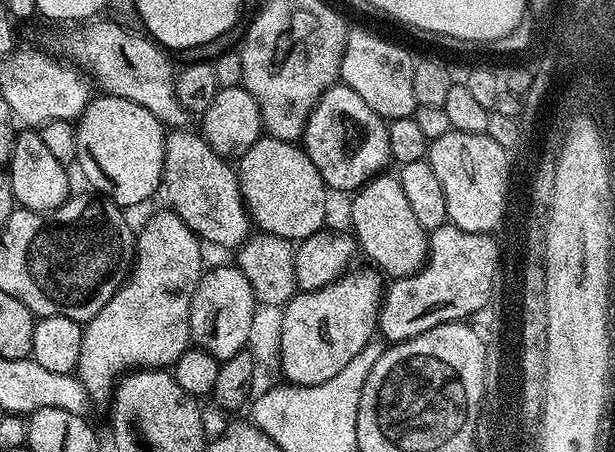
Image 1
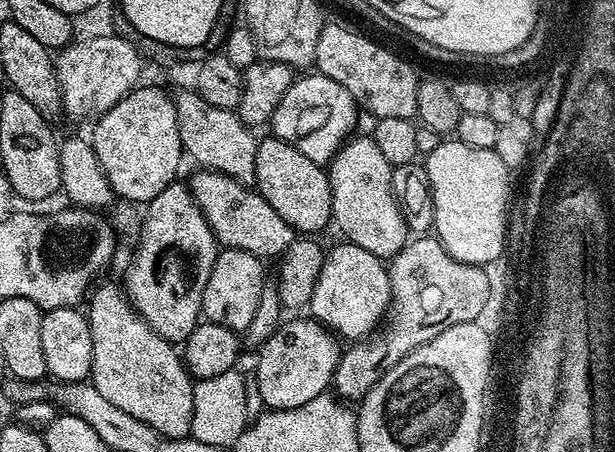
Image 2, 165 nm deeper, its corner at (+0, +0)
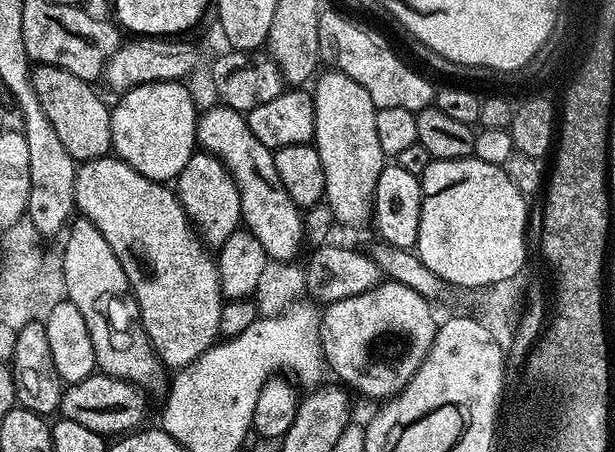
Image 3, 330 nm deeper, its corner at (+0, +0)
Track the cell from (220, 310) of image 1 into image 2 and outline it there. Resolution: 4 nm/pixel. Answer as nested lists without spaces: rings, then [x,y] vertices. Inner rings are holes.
[[[221,247],[216,253],[214,270],[210,270],[210,278],[206,278],[206,290],[202,294],[200,307],[203,319],[210,324],[226,326],[238,334],[247,333],[264,289],[264,264],[265,261],[254,253]]]

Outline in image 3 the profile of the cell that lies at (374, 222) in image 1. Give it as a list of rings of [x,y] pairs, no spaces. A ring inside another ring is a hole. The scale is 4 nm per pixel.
[[[335,70],[324,71],[319,73],[315,81],[314,91],[314,146],[322,158],[326,178],[324,200],[340,224],[364,224],[367,220],[369,223],[374,216],[378,174],[382,174],[386,163],[382,146],[378,146],[378,130],[374,126],[377,108],[374,102],[370,102],[370,94],[366,94],[366,90],[362,90],[354,78]]]

